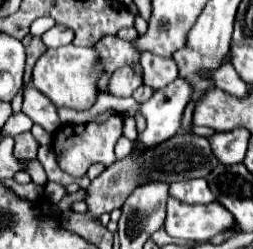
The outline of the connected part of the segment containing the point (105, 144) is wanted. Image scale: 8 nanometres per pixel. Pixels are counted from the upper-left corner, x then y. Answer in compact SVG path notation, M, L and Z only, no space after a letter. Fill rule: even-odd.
M113 113L107 121L103 123L87 123L87 125L61 125L55 135L53 135L53 151L57 155L57 165L73 175L73 177L83 177L93 163L103 163L111 165L115 163L115 153L113 147L117 139L123 133L123 115Z

